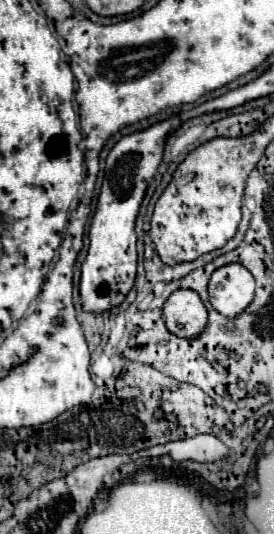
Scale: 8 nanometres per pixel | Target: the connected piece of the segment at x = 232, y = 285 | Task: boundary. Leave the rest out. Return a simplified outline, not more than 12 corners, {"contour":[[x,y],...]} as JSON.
{"contour":[[241,263],[209,279],[209,301],[225,317],[253,299],[255,279]]}

